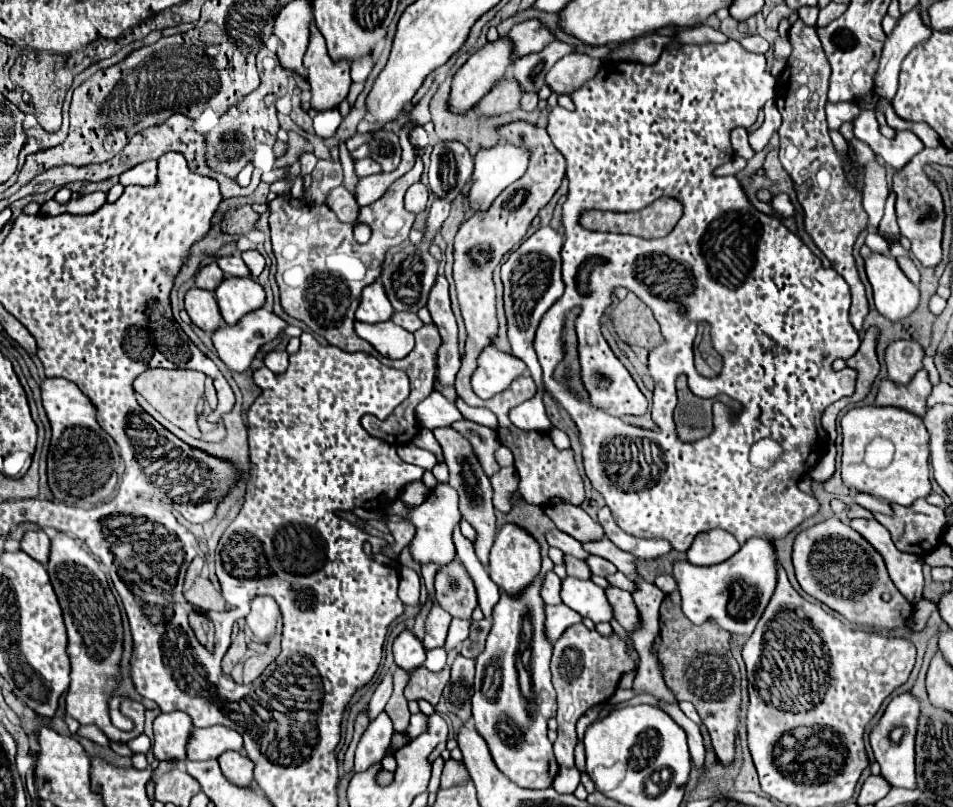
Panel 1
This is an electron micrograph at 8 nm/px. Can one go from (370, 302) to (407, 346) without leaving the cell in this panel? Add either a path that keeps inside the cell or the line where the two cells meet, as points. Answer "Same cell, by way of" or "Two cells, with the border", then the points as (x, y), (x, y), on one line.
Two cells, with the border (356, 321), (362, 323), (366, 322), (367, 324), (378, 324), (379, 322), (388, 322), (389, 320), (391, 320)

